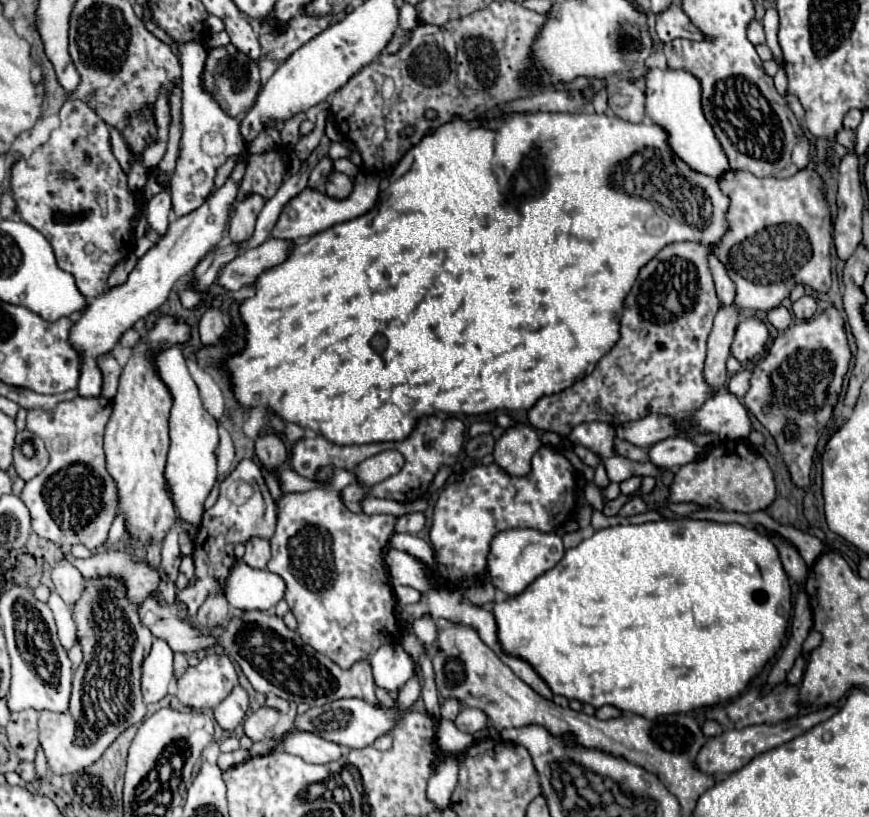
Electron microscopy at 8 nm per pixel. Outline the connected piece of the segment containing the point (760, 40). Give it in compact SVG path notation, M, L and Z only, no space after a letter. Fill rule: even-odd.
M752 20L750 28L748 28L748 38L752 44L764 44L764 30L756 20Z

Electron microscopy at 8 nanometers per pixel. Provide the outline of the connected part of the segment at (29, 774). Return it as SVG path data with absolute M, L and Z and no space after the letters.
M20 762L16 774L26 782L26 784L32 784L36 780L36 770L34 770L34 764L32 762Z

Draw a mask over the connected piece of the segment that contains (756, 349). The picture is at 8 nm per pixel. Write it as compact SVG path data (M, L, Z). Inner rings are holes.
M752 316L736 326L736 334L730 346L730 352L734 358L738 358L742 364L752 360L756 354L764 352L764 344L768 340L768 328L766 322Z

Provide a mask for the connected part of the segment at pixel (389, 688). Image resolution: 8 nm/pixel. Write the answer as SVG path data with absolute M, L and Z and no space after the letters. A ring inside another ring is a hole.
M400 644L378 648L370 658L370 666L376 686L384 688L386 692L398 692L416 672L416 664Z

